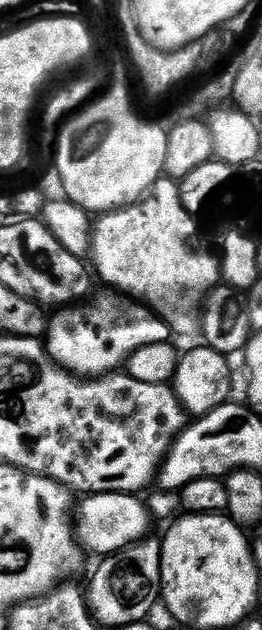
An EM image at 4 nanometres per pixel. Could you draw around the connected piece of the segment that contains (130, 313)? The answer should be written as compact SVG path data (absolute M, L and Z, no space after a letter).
M125 293L110 294L114 295L96 296L97 294L95 294L93 298L81 305L70 305L59 310L62 312L55 319L53 316L49 320L48 334L44 339L46 349L53 356L55 362L80 377L100 377L105 373L117 372L136 349L149 343L164 343L171 338L170 327L159 315L154 314L145 303L131 299Z

